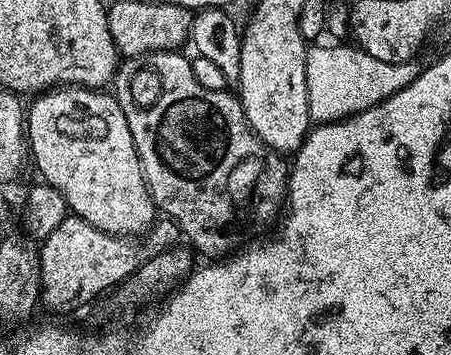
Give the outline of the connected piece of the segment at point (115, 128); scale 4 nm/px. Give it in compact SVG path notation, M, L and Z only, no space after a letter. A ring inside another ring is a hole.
M65 85L37 94L26 107L27 150L31 162L36 162L40 170L39 178L62 193L71 214L112 235L140 237L156 222L158 212L148 192L134 137L130 137L130 125L126 125L126 113L122 113L122 105L115 94L106 92Z

